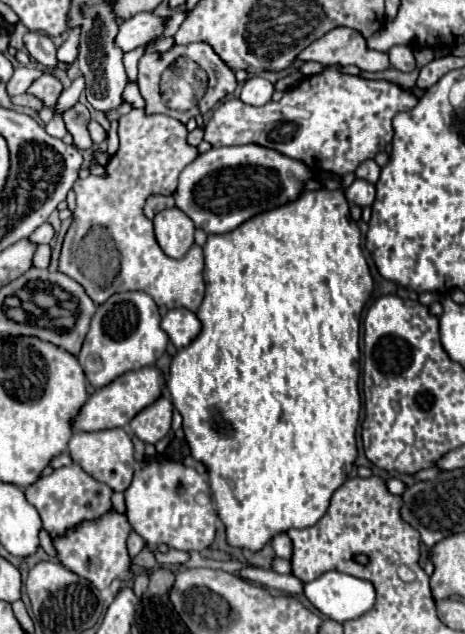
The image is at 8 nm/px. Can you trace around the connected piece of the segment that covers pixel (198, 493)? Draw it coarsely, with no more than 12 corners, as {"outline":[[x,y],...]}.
{"outline":[[148,463],[124,491],[148,543],[202,551],[216,537],[210,485],[182,463]]}

